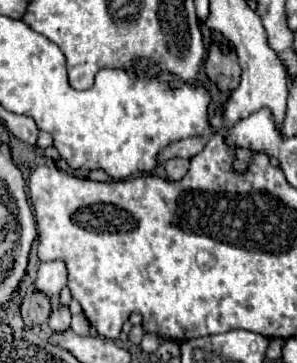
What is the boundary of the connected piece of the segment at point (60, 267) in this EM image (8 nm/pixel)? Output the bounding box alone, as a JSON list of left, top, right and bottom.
[35,260,67,296]

